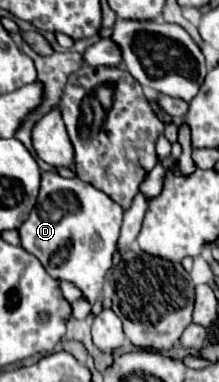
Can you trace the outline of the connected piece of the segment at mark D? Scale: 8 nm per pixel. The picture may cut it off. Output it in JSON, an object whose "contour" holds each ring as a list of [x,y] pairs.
{"contour":[[[43,172],[37,204],[19,228],[21,246],[41,262],[51,278],[75,284],[83,300],[95,304],[103,300],[103,286],[113,266],[123,212],[121,204],[93,184],[79,178],[67,180],[55,172]]]}

